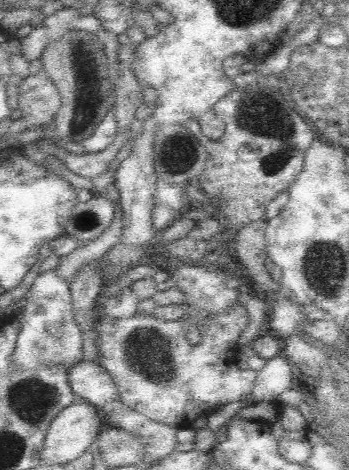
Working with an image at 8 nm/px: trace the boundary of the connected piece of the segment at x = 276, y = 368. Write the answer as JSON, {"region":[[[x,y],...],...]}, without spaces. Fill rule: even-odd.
{"region":[[[284,355],[267,360],[257,375],[250,400],[253,403],[269,402],[279,398],[280,395],[291,388],[293,365]]]}

